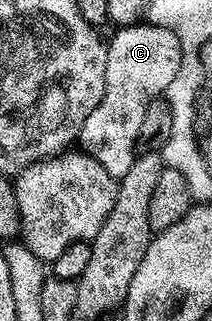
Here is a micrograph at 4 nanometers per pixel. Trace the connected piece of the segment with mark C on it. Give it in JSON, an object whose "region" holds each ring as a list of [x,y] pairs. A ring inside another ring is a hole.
{"region":[[[148,21],[118,27],[112,33],[114,35],[107,39],[107,77],[103,101],[99,101],[99,105],[91,109],[91,117],[83,121],[79,147],[84,154],[103,165],[113,179],[120,181],[133,164],[147,105],[162,98],[167,85],[175,81],[175,73],[179,73],[181,46],[179,37],[175,37],[171,29],[163,29]]]}

